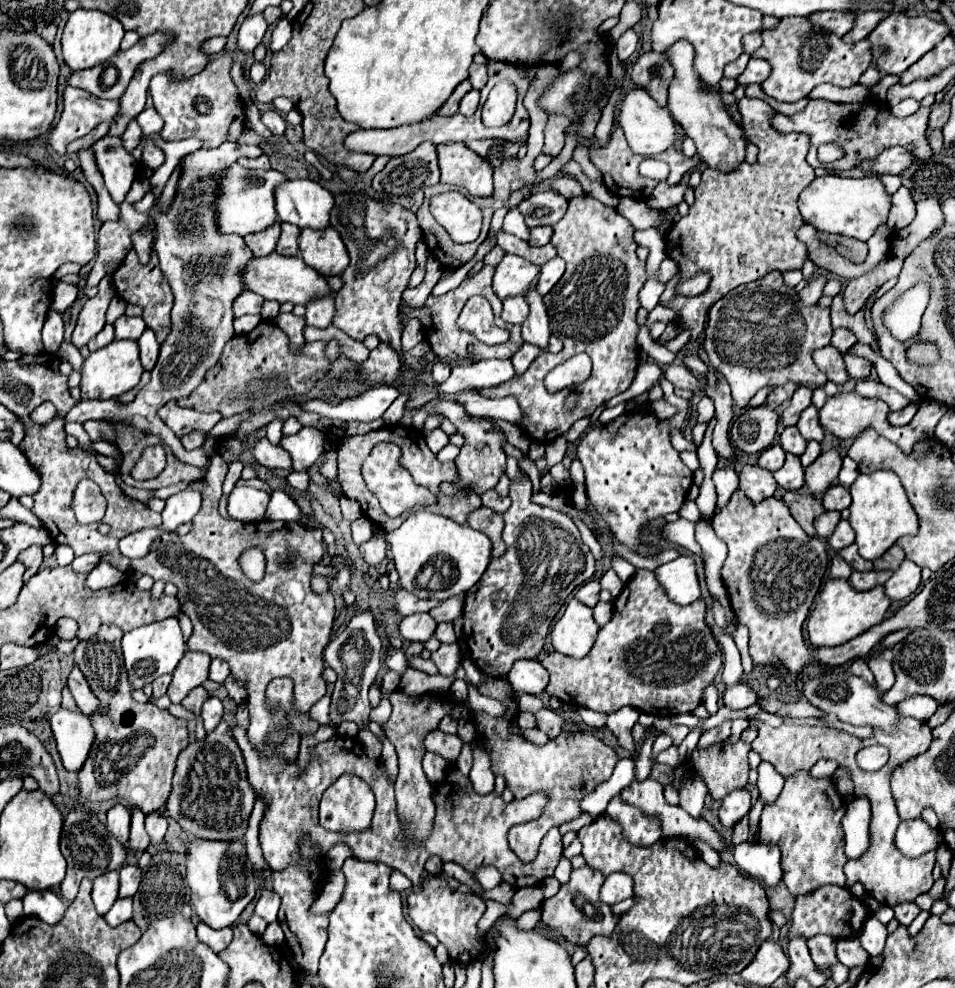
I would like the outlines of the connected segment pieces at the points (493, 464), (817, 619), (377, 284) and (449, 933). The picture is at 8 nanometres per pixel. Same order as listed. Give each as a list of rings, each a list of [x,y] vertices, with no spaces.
[[[432,399],[430,403],[426,403],[420,411],[414,413],[412,417],[412,427],[420,429],[420,425],[424,425],[424,421],[434,415],[434,413],[442,413],[444,417],[448,417],[460,431],[460,435],[466,439],[466,445],[462,447],[460,455],[456,457],[456,467],[460,471],[460,483],[456,485],[450,485],[450,487],[444,487],[444,491],[448,491],[448,495],[454,495],[456,491],[460,491],[462,487],[470,487],[474,493],[484,493],[488,489],[494,489],[494,485],[498,483],[498,477],[506,471],[506,455],[502,451],[502,441],[506,439],[502,431],[498,431],[496,427],[492,427],[490,423],[486,421],[470,421],[468,419],[468,413],[464,411],[464,407],[460,407],[458,403],[454,401],[448,401],[448,399]]]
[[[834,555],[830,561],[830,577],[836,579],[828,579],[820,591],[820,595],[816,597],[814,609],[808,615],[808,639],[814,647],[836,647],[846,643],[848,639],[854,639],[856,635],[864,633],[866,629],[870,629],[872,625],[878,625],[884,617],[886,611],[890,607],[890,599],[884,593],[884,587],[874,587],[870,591],[856,591],[846,579],[850,575],[850,565],[840,557]]]
[[[344,191],[334,195],[330,225],[340,233],[350,255],[350,265],[340,275],[344,285],[336,291],[334,297],[336,313],[332,325],[340,327],[340,331],[356,341],[364,341],[368,335],[376,335],[382,343],[388,343],[400,355],[400,363],[404,369],[414,371],[418,377],[422,377],[428,367],[428,343],[418,343],[412,351],[402,351],[400,341],[400,299],[416,267],[414,249],[418,239],[422,237],[416,215],[400,207],[398,203],[374,199],[364,191]]]
[[[430,875],[422,881],[422,887],[414,889],[406,897],[408,901],[408,915],[412,923],[422,931],[422,933],[434,933],[438,941],[448,949],[450,961],[456,965],[468,965],[472,963],[472,957],[476,959],[478,951],[482,945],[476,939],[478,933],[478,919],[484,915],[484,901],[476,895],[466,895],[460,891],[452,891],[452,887],[446,883],[446,879]]]

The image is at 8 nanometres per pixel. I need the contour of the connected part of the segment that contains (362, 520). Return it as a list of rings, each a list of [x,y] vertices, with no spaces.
[[[362,516],[351,524],[352,537],[358,546],[373,535],[373,524],[369,520],[366,516]]]

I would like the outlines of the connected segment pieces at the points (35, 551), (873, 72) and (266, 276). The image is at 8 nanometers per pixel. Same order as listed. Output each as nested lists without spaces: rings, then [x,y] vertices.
[[[30,545],[30,547],[26,547],[20,555],[18,555],[18,559],[24,563],[24,567],[26,567],[26,573],[24,573],[24,581],[28,581],[32,575],[36,575],[38,573],[38,569],[40,569],[40,563],[42,563],[42,547],[40,545]]]
[[[870,66],[860,77],[859,83],[866,86],[872,87],[881,79],[880,71],[873,66]]]
[[[272,251],[266,257],[254,257],[242,267],[242,279],[248,291],[254,291],[262,295],[264,299],[274,299],[278,303],[294,303],[294,305],[306,305],[308,299],[316,299],[318,295],[332,295],[326,279],[312,271],[300,257],[284,257]]]

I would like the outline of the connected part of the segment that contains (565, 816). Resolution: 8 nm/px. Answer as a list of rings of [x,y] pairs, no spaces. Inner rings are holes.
[[[488,679],[484,683],[484,687],[480,687],[478,691],[482,695],[504,701],[508,707],[508,715],[502,719],[486,717],[486,715],[474,717],[474,723],[478,725],[476,727],[478,741],[482,745],[490,747],[488,755],[492,761],[492,771],[506,779],[506,785],[512,789],[516,799],[528,797],[538,791],[544,791],[548,795],[546,817],[516,825],[508,833],[510,849],[520,857],[520,861],[530,863],[538,855],[538,847],[540,847],[544,835],[548,833],[548,829],[576,819],[580,815],[578,805],[580,805],[582,797],[592,793],[596,789],[596,785],[610,779],[610,775],[618,763],[618,755],[614,753],[612,747],[608,747],[604,741],[600,741],[592,731],[584,731],[584,733],[576,733],[576,735],[562,733],[556,739],[552,739],[552,743],[546,743],[544,747],[536,747],[536,745],[528,743],[522,735],[516,733],[518,731],[518,723],[516,723],[518,721],[518,701],[516,701],[516,693],[508,681]]]

